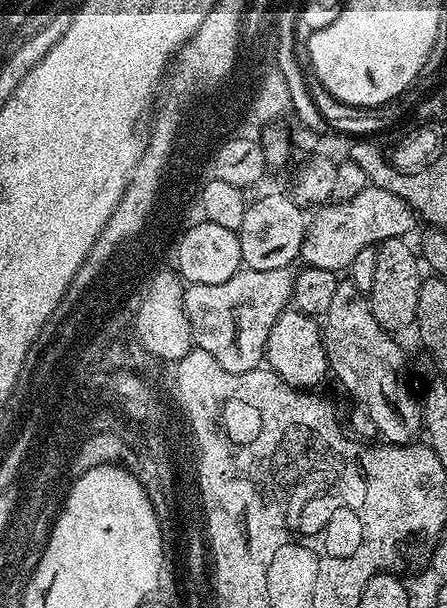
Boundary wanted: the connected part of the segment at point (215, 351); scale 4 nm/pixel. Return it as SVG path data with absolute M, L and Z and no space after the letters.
M241 269L234 273L234 277L230 277L230 281L222 281L218 285L198 285L197 283L187 284L184 288L184 308L186 309L186 317L192 326L192 338L195 346L202 348L206 353L210 353L210 357L214 357L214 361L218 361L218 365L222 365L222 369L226 369L235 375L241 375L247 371L255 371L265 362L266 352L268 349L268 338L270 331L274 329L274 323L278 321L282 312L289 310L292 303L292 279L287 270L283 271L249 271Z

